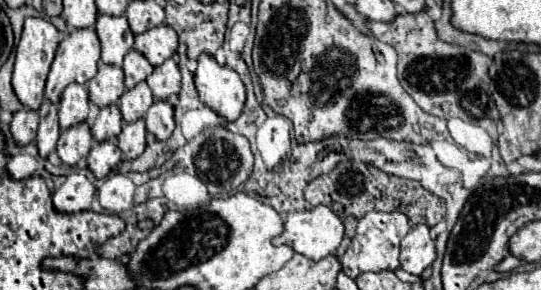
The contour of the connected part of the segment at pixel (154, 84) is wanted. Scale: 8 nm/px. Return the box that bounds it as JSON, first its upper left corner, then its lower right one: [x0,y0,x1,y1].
[146,58,180,100]

